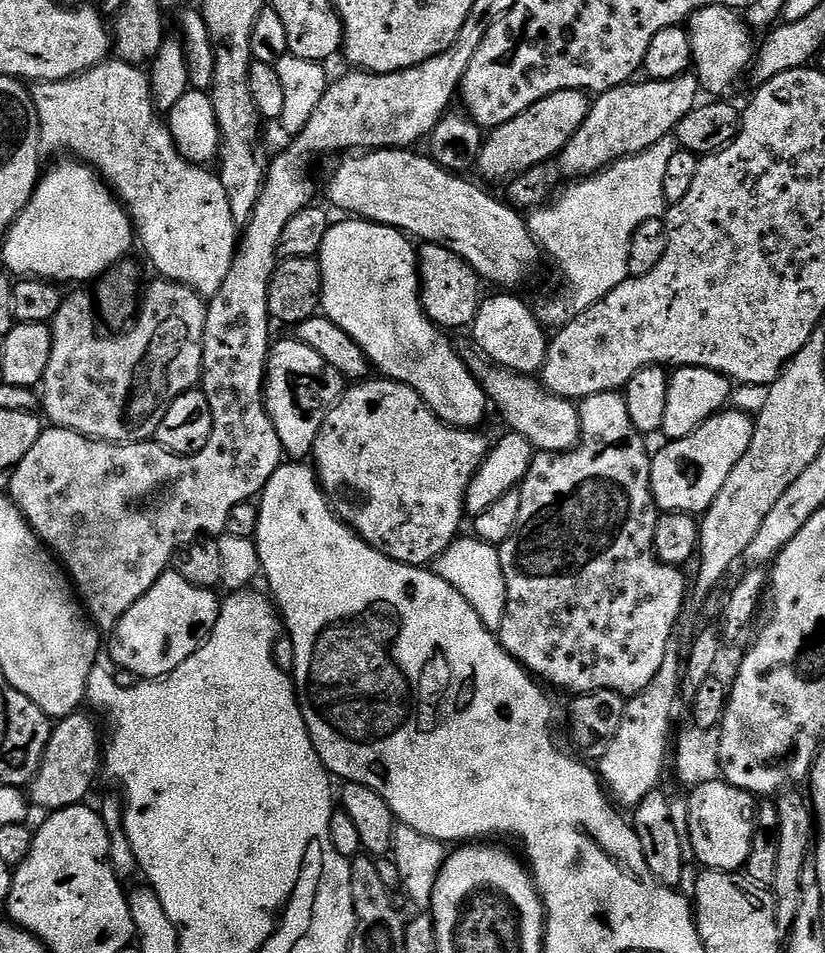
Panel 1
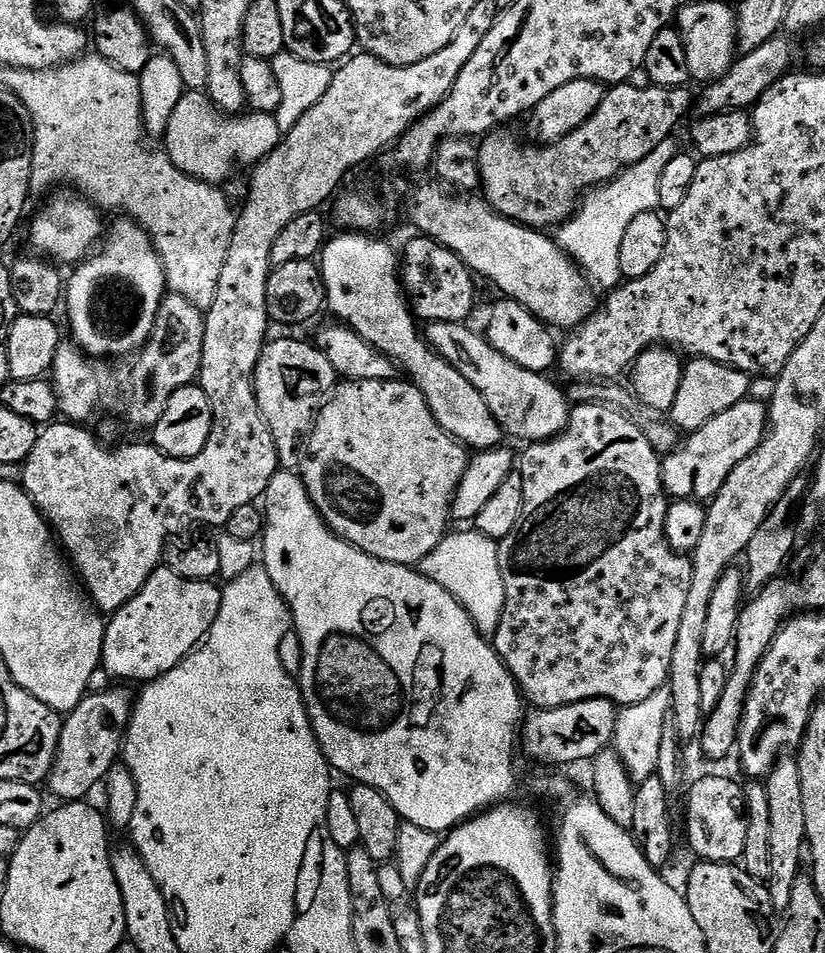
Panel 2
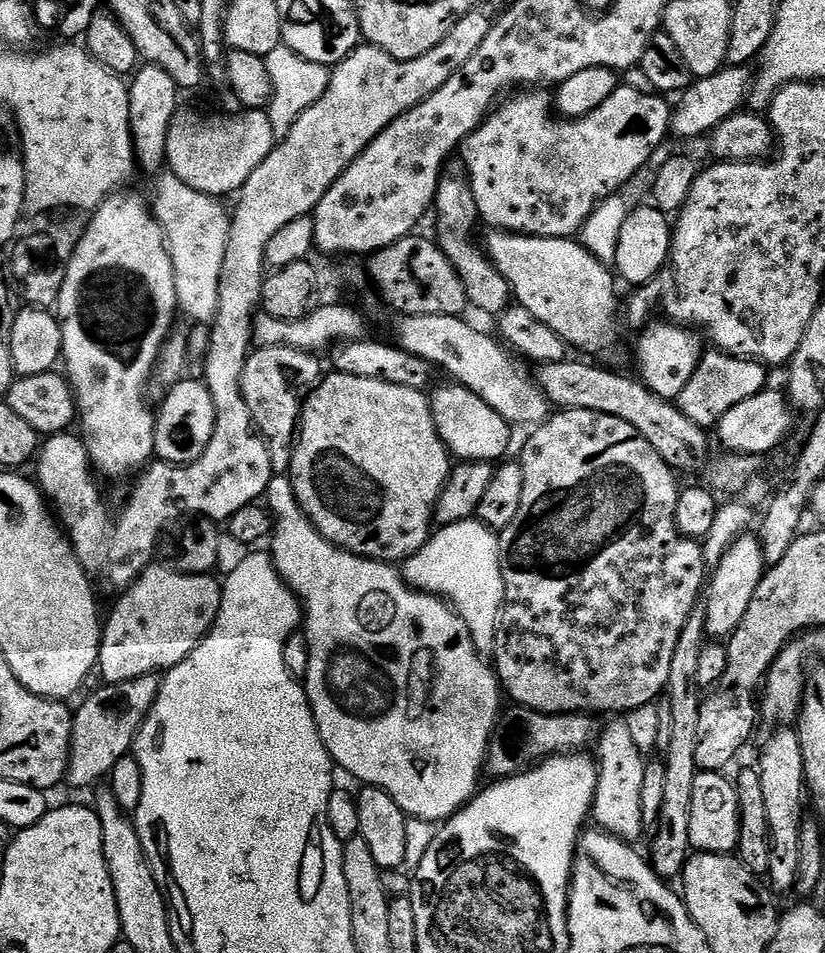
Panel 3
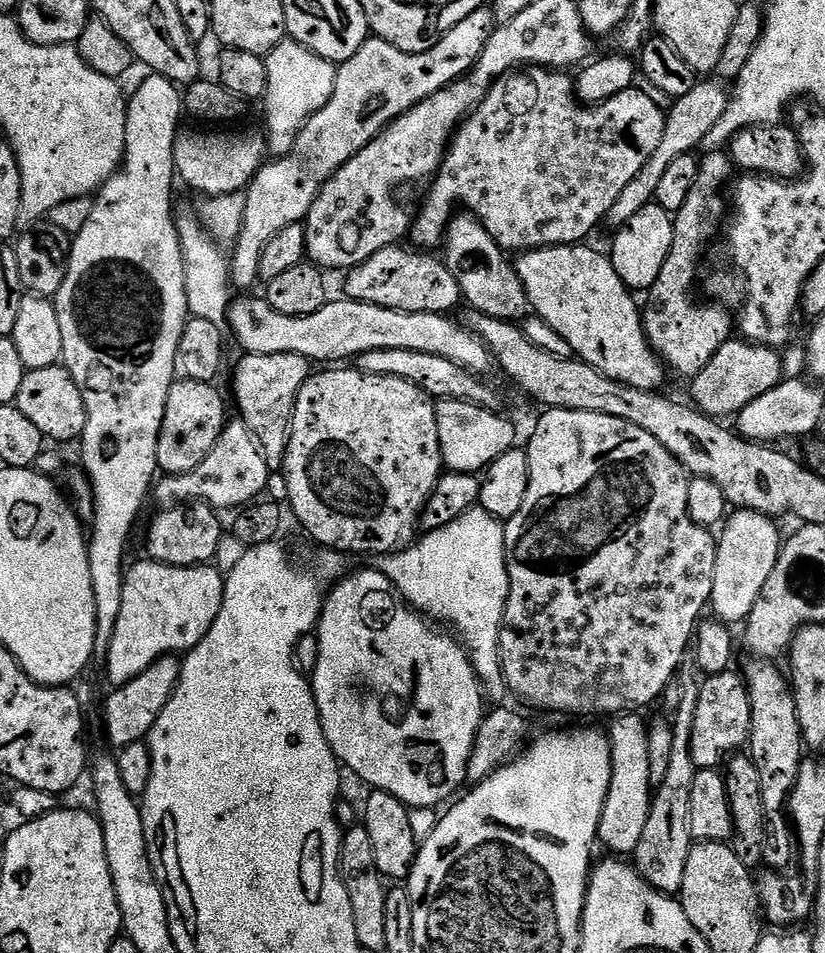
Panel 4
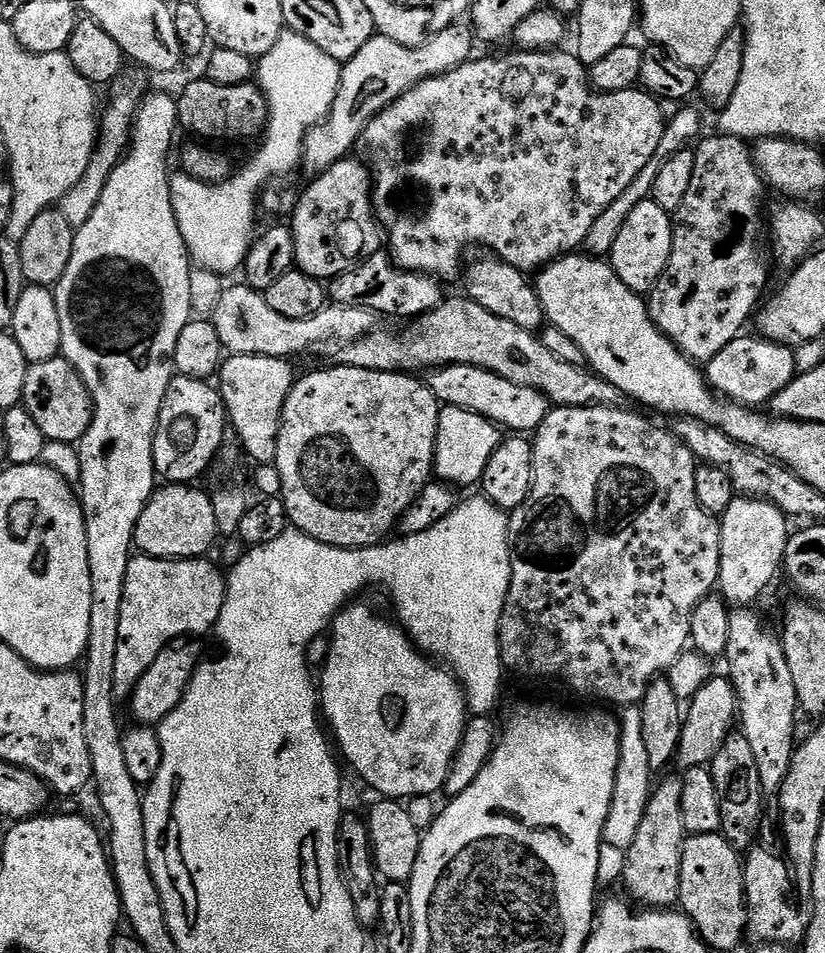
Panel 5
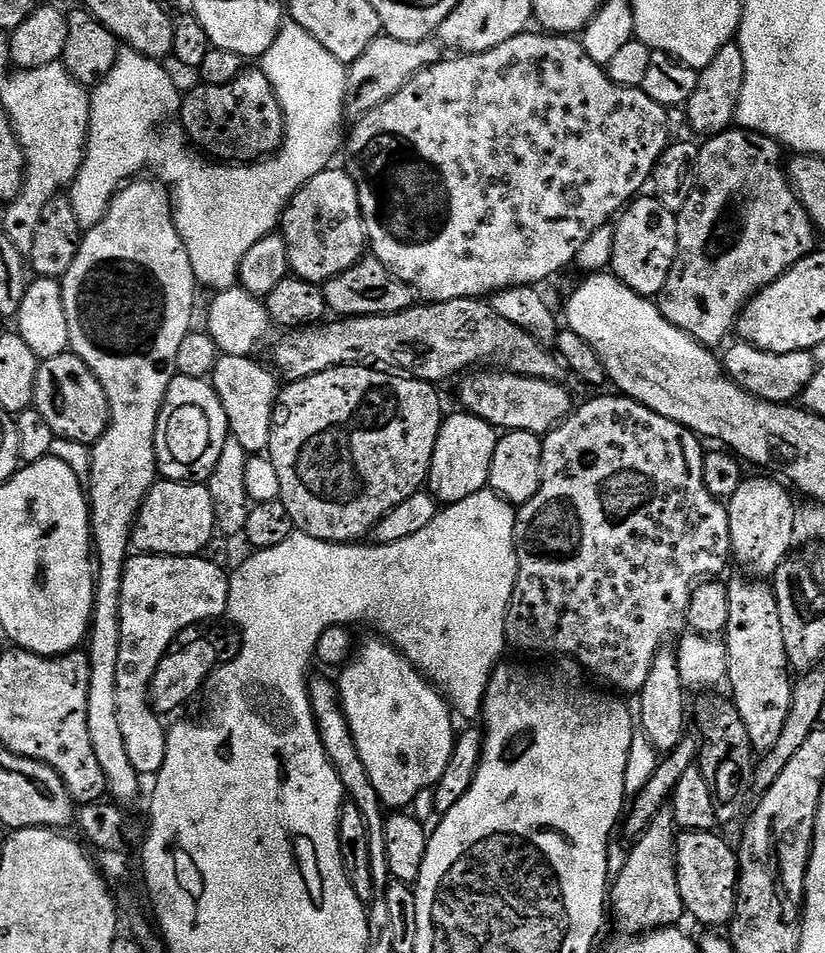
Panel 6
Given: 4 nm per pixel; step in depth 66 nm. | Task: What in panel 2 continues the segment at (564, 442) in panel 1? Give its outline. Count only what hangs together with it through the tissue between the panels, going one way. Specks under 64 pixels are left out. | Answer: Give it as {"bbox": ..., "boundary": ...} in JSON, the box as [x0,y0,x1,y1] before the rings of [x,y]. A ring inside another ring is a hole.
{"bbox":[426,322,570,442],"boundary":[[[431,322],[426,328],[426,339],[439,356],[446,358],[446,362],[450,362],[450,366],[454,366],[454,370],[458,370],[458,374],[462,374],[462,378],[466,378],[466,382],[470,382],[470,386],[474,386],[474,390],[482,394],[486,406],[500,423],[503,431],[509,437],[517,436],[518,439],[524,440],[523,442],[552,440],[559,432],[563,432],[564,427],[568,425],[570,411],[570,401],[565,389],[563,387],[560,389],[554,381],[548,380],[552,378],[547,375],[526,370],[526,366],[518,366],[518,362],[510,362],[506,354],[490,346],[487,335],[480,333],[479,336],[474,329],[468,327],[467,323]]]}

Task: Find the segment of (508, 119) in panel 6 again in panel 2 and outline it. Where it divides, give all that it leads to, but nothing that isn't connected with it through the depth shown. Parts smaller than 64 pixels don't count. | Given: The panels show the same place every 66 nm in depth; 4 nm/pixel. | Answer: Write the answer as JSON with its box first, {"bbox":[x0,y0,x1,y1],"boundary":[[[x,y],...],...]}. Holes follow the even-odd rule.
{"bbox":[479,84,692,230],"boundary":[[[627,84],[609,87],[604,93],[602,106],[578,130],[566,134],[553,144],[540,144],[536,148],[527,148],[510,130],[489,132],[479,141],[480,182],[483,199],[500,216],[513,220],[516,224],[524,224],[537,230],[552,230],[575,214],[582,203],[582,197],[589,190],[608,183],[619,176],[625,168],[634,166],[658,146],[658,142],[669,139],[676,128],[676,123],[688,112],[692,104],[692,96],[687,87],[635,89]]]}

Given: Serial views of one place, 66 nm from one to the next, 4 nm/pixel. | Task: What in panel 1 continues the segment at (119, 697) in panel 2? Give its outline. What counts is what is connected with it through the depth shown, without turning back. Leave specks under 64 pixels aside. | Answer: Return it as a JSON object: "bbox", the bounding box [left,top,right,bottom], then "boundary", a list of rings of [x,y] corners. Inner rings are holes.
{"bbox":[30,710,102,813],"boundary":[[[77,710],[53,727],[52,737],[30,785],[31,803],[35,807],[37,804],[40,808],[48,808],[44,810],[49,813],[87,801],[96,775],[102,772],[102,744],[96,741],[96,724],[82,713]]]}

